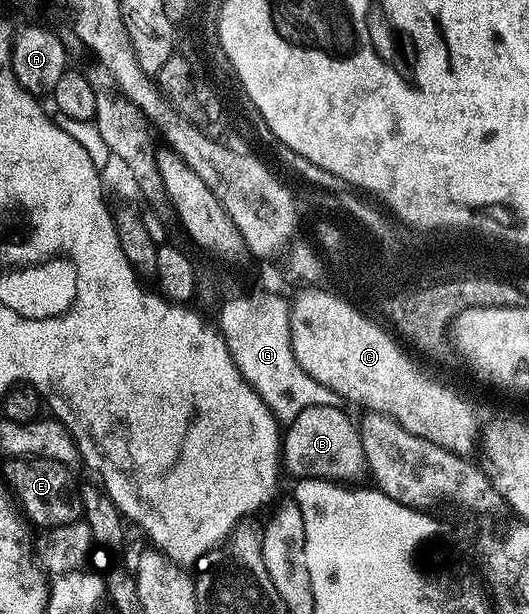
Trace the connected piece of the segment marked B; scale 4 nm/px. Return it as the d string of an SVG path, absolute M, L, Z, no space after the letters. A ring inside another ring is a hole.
M308 407L301 415L289 422L282 437L281 456L285 470L294 475L293 478L303 479L305 477L322 477L327 480L351 481L360 473L364 473L367 465L365 463L365 452L362 451L359 428L354 421L344 413L343 408L334 407Z

